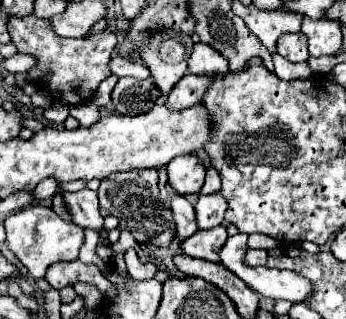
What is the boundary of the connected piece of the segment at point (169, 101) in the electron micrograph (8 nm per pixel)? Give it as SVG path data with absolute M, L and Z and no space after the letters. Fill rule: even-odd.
M185 75L165 97L165 105L173 111L183 111L187 107L193 107L201 103L207 87L211 83L211 77L199 77L199 75Z

